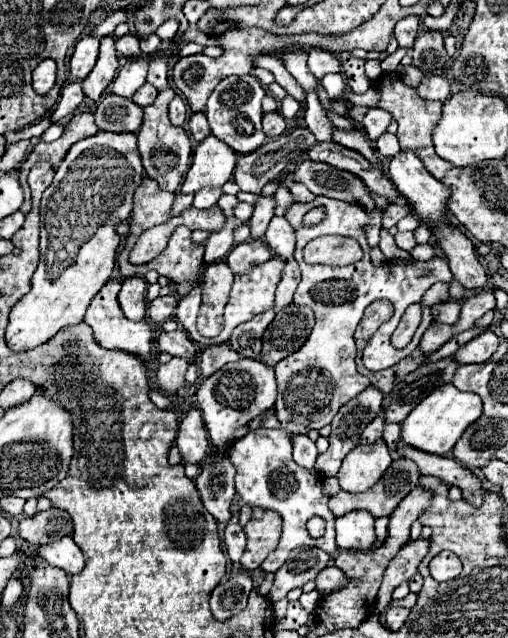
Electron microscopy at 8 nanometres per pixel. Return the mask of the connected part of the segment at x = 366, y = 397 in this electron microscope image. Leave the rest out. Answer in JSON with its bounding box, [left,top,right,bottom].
[314,387,384,477]

